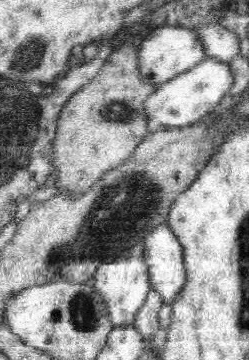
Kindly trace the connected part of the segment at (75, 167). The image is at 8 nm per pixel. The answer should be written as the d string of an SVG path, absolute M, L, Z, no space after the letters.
M136 43L114 49L96 76L64 104L50 149L55 150L59 194L75 199L86 193L108 170L123 164L148 133L148 120L142 109L144 100L156 87L141 80L137 49Z

